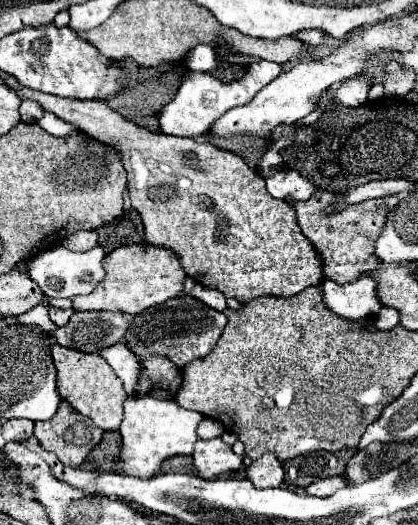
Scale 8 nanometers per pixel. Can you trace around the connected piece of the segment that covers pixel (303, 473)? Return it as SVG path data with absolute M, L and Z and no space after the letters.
M343 448L337 452L311 452L311 454L287 460L283 464L283 468L287 470L287 468L295 466L299 470L297 486L305 488L319 478L345 474L345 466L355 452L357 452L357 448Z

